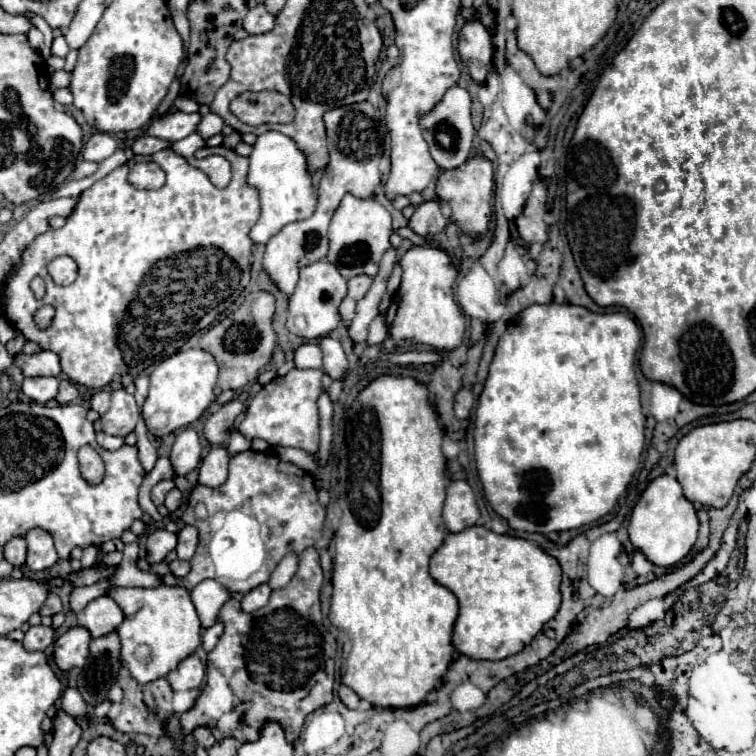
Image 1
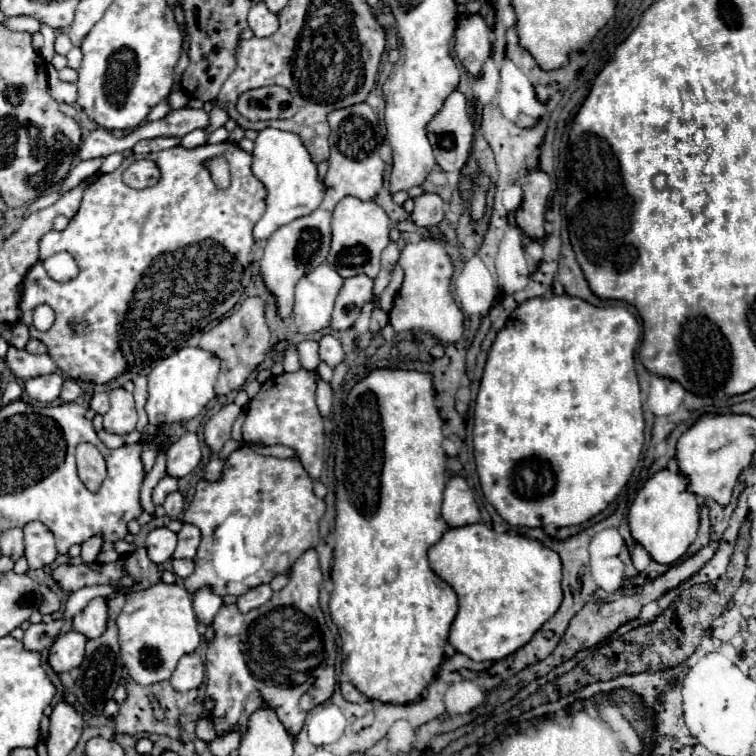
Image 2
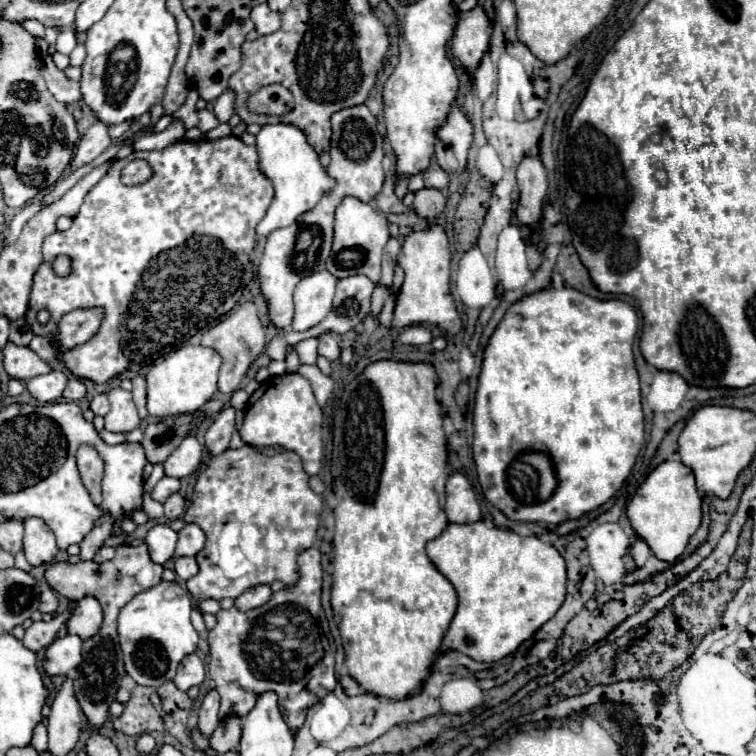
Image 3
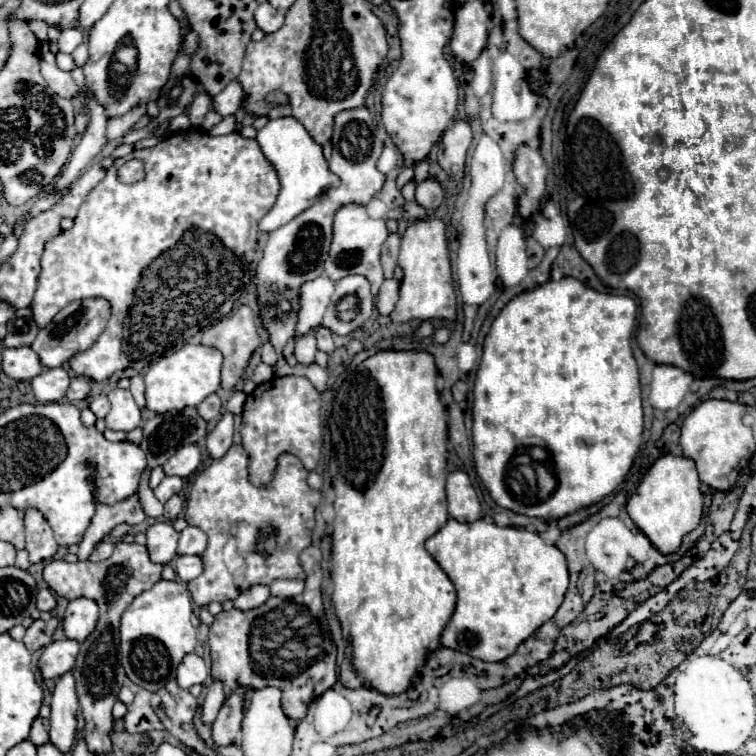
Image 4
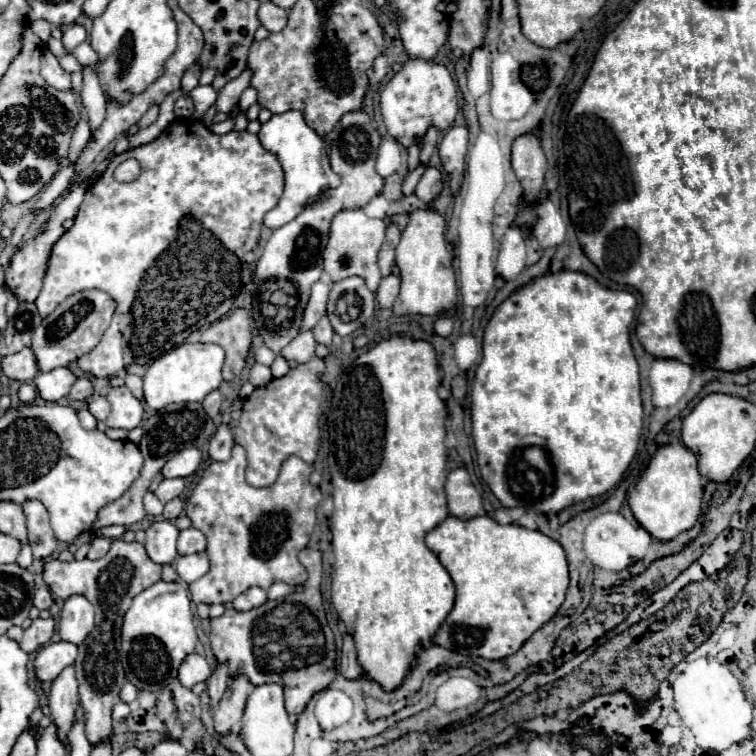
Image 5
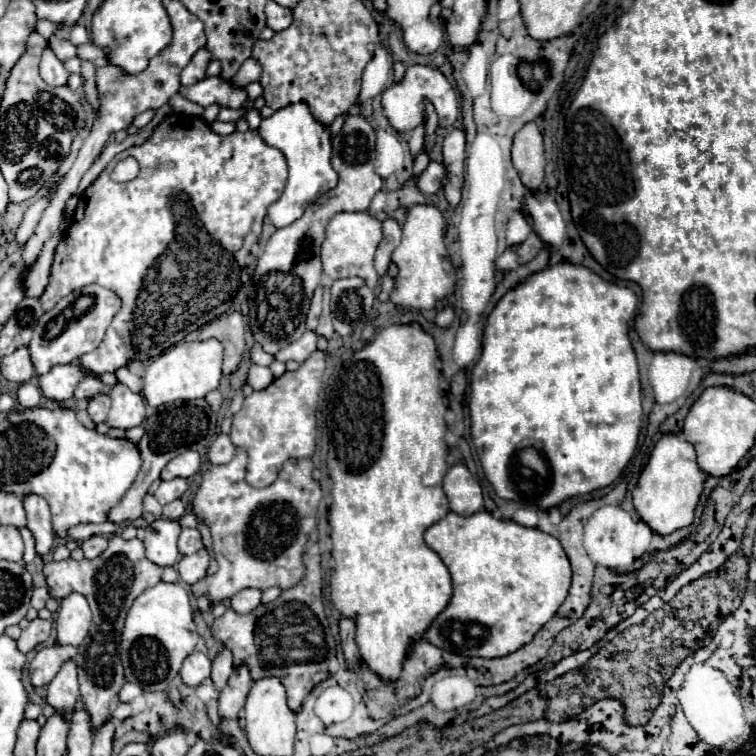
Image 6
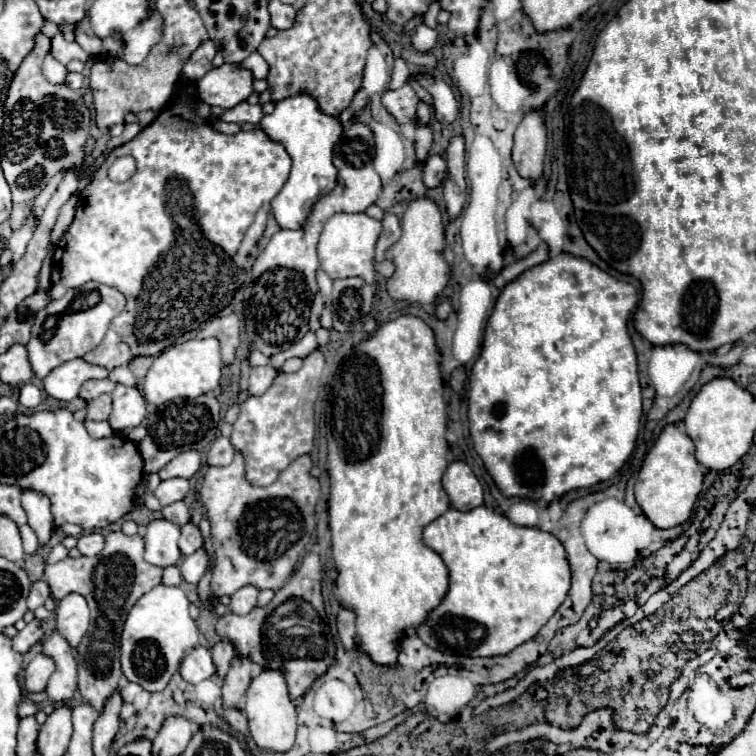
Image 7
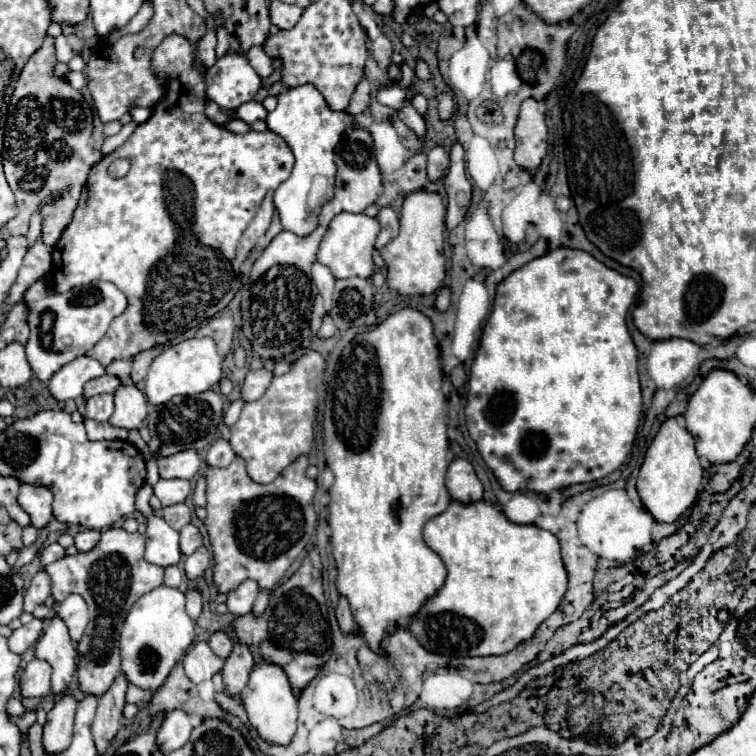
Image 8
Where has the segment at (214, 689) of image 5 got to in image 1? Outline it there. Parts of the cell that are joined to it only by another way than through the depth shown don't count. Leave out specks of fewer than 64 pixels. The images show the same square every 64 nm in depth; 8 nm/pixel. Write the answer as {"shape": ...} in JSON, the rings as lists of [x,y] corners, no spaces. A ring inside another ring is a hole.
{"shape":[[[206,726],[196,728],[196,730],[194,730],[194,738],[196,738],[196,742],[198,742],[200,746],[204,746],[204,748],[210,748],[212,744],[216,744],[214,734],[212,734],[210,728],[206,728]]]}

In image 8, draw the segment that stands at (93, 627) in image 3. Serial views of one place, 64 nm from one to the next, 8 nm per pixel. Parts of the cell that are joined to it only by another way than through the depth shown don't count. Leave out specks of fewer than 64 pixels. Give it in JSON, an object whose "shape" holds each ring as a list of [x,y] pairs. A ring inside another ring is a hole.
{"shape":[[[70,594],[60,606],[56,606],[56,612],[66,622],[70,630],[70,638],[78,642],[88,624],[88,608],[86,608],[84,598],[78,594]]]}

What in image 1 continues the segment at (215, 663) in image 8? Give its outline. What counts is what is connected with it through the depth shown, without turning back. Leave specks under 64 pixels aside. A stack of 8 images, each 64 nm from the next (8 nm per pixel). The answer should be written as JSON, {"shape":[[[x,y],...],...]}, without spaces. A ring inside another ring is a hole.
{"shape":[[[196,654],[184,658],[180,666],[168,674],[168,682],[174,692],[200,688],[202,680],[204,680],[204,662]]]}

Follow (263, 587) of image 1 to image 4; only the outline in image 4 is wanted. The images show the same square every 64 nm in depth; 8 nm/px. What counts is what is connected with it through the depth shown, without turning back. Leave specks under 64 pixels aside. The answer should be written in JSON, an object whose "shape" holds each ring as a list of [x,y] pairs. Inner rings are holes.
{"shape":[[[252,586],[252,588],[248,588],[244,594],[240,594],[234,600],[234,608],[238,608],[238,610],[252,610],[256,606],[262,606],[268,598],[270,598],[268,586]]]}

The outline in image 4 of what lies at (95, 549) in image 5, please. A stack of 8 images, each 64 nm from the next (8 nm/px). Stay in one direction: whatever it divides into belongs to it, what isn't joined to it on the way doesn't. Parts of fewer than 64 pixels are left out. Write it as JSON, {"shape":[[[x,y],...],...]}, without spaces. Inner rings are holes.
{"shape":[[[102,540],[100,546],[96,546],[96,550],[90,554],[90,560],[92,560],[92,562],[98,562],[98,560],[108,558],[108,556],[112,554],[112,548],[114,548],[114,544],[112,544],[110,540]]]}

